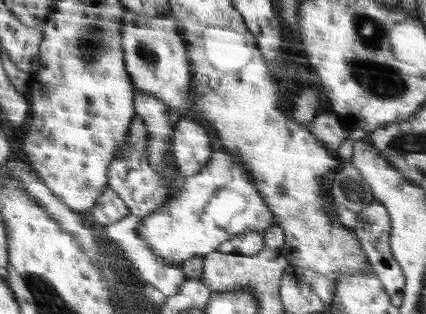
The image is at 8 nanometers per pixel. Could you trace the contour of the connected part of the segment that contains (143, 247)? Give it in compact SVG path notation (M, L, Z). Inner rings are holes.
M126 216L118 222L113 224L102 226L103 230L103 239L106 239L109 242L109 246L116 244L123 260L127 264L132 265L134 270L132 270L132 275L135 278L141 278L141 280L146 280L146 283L149 283L151 286L154 286L158 292L164 293L165 296L172 297L175 296L184 285L187 278L184 270L182 269L182 263L167 262L166 259L153 254L151 247L148 244L145 244L145 240L141 238L139 234L139 229L143 224L143 218L138 216Z

